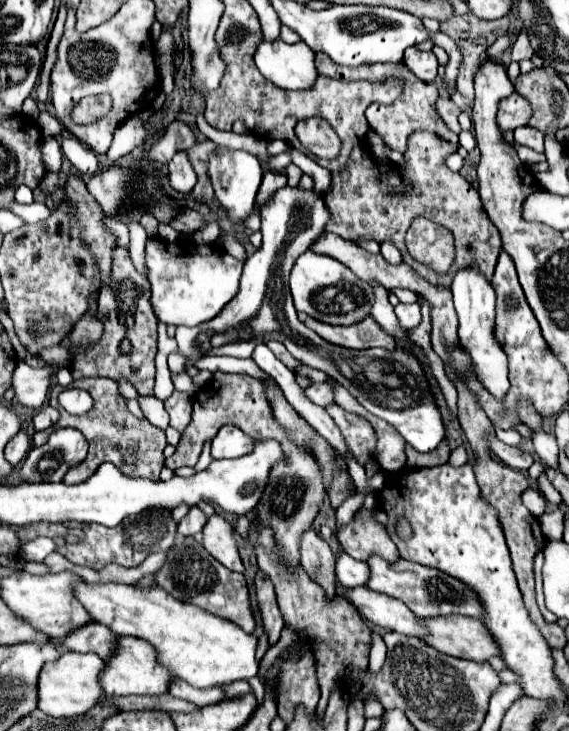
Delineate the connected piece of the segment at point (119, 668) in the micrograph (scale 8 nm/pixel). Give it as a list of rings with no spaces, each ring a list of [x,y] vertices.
[[[120,637],[116,653],[106,659],[106,669],[100,675],[100,683],[108,697],[118,695],[162,695],[168,691],[174,673],[158,663],[156,649],[138,637]]]

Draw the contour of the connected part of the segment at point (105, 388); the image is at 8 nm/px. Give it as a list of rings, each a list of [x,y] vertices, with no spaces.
[[[78,379],[78,381],[74,381],[74,387],[86,389],[94,399],[94,409],[88,411],[86,415],[70,415],[68,411],[64,411],[60,407],[58,393],[64,391],[62,385],[54,385],[54,389],[50,393],[50,405],[60,411],[60,421],[54,427],[74,427],[86,437],[86,441],[90,445],[86,459],[64,475],[64,483],[76,485],[76,483],[86,481],[98,469],[98,463],[104,463],[104,461],[118,465],[122,471],[126,471],[126,475],[138,475],[138,477],[156,481],[160,475],[160,469],[164,467],[162,451],[168,445],[164,431],[150,425],[146,419],[136,419],[128,411],[126,399],[118,391],[118,383],[112,379]]]

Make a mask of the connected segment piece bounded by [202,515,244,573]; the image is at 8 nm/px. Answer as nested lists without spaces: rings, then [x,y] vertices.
[[[214,515],[208,519],[208,523],[204,527],[204,541],[202,543],[204,543],[204,549],[216,561],[220,561],[224,567],[228,567],[230,571],[244,573],[244,565],[242,565],[242,559],[238,553],[232,525],[224,517]]]

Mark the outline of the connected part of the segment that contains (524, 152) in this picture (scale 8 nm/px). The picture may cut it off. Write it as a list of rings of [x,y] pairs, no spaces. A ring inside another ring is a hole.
[[[516,145],[516,151],[518,151],[518,157],[520,157],[524,163],[542,163],[542,161],[546,161],[544,153],[536,153],[536,151],[528,149],[528,147]]]

